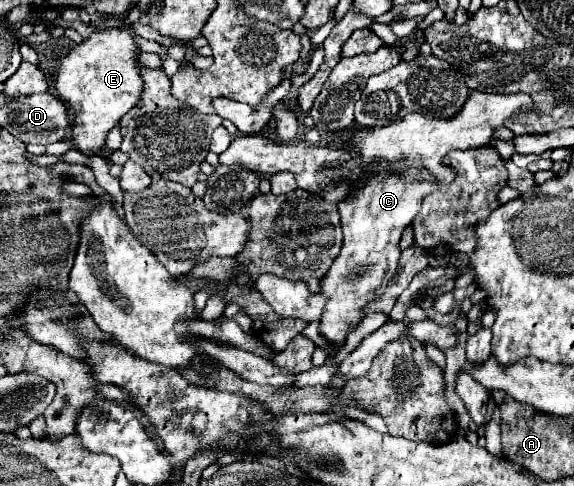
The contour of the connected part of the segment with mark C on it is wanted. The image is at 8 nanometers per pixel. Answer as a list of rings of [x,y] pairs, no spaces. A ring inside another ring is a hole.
[[[470,90],[462,110],[452,118],[424,118],[412,112],[388,126],[350,130],[350,140],[344,140],[340,148],[348,150],[354,158],[360,158],[366,168],[374,164],[380,166],[380,170],[374,170],[374,174],[368,172],[366,180],[362,182],[364,186],[350,190],[350,196],[338,204],[344,242],[338,258],[320,284],[320,292],[328,296],[320,332],[328,340],[342,346],[346,334],[362,320],[360,308],[380,294],[380,290],[384,290],[388,284],[388,278],[394,276],[400,260],[400,236],[404,228],[414,220],[416,212],[420,212],[422,200],[428,194],[444,190],[456,178],[456,170],[442,162],[446,154],[450,150],[490,144],[496,128],[504,128],[506,122],[514,122],[520,112],[532,112],[534,108],[532,98],[522,92],[486,94],[480,90]],[[424,170],[434,176],[434,182],[422,180]],[[352,272],[356,272],[358,278],[344,280]]]

